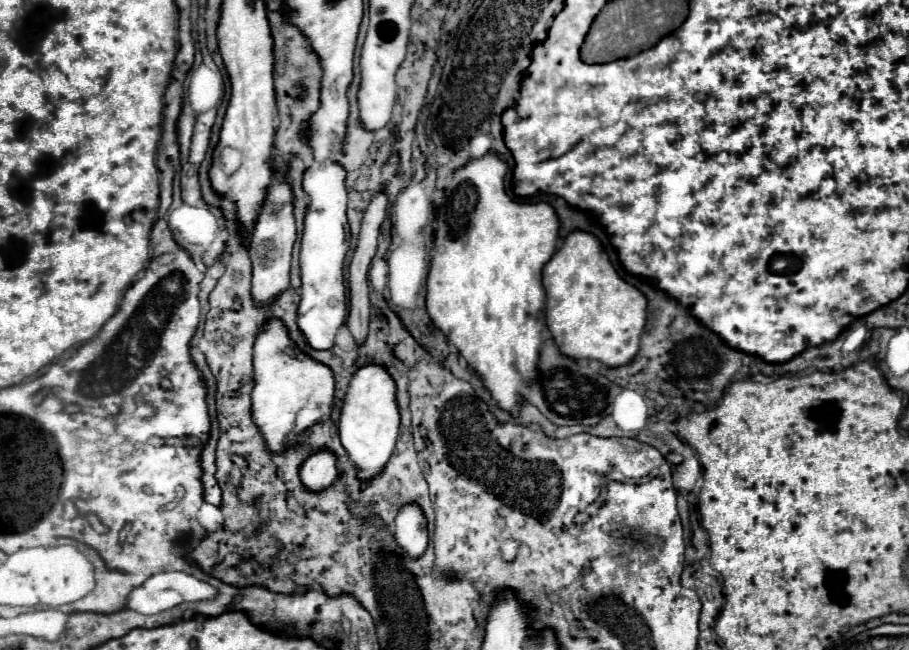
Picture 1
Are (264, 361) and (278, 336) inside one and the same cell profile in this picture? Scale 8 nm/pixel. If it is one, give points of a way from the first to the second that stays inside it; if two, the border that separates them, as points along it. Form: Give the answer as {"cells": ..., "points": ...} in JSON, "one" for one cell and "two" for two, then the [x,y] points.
{"cells":"one","points":[[266,349]]}

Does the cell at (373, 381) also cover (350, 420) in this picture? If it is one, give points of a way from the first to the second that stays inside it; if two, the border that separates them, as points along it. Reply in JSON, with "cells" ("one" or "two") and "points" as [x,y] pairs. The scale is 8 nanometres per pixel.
{"cells":"one","points":[[370,396]]}

